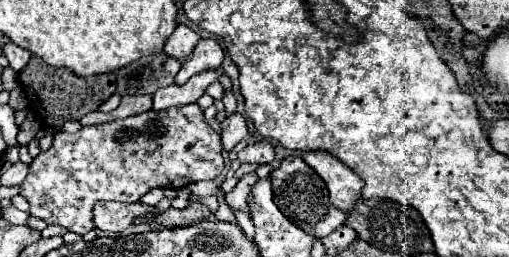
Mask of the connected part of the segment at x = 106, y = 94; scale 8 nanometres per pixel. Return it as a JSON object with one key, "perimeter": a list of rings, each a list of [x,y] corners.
{"perimeter":[[[34,56],[26,68],[20,72],[20,84],[24,88],[26,100],[30,110],[42,120],[44,126],[54,128],[56,132],[64,126],[68,120],[80,120],[82,116],[94,112],[100,108],[104,100],[108,100],[116,92],[116,76],[114,74],[98,74],[98,76],[76,76],[68,68],[54,68],[46,66],[44,60]]]}

